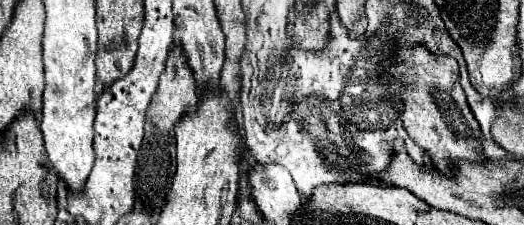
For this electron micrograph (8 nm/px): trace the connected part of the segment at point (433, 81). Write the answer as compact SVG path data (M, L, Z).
M417 45L415 49L399 49L395 65L389 69L395 77L405 85L403 103L405 109L401 113L403 125L409 137L425 151L431 159L433 167L439 169L445 177L451 177L449 163L455 165L459 159L485 163L487 155L481 149L481 127L473 117L465 91L459 85L459 65L453 57L441 55L433 57L425 47Z

